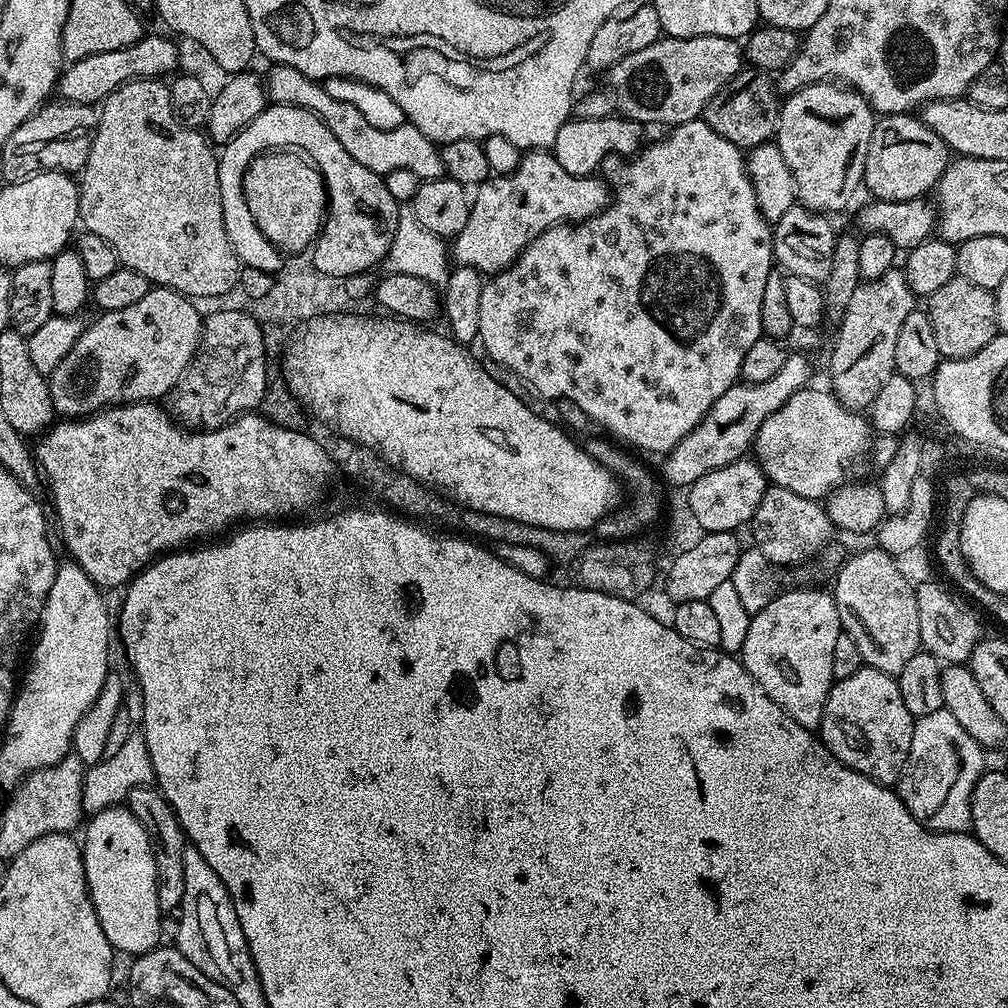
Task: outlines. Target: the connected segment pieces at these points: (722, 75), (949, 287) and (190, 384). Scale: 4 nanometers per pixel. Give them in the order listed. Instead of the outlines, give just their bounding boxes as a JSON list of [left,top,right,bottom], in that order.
[[607,36,745,126],[926,275,998,360],[166,308,270,430]]

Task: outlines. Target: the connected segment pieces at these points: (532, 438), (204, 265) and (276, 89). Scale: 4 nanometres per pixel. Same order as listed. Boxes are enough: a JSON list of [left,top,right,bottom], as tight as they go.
[[282,312,618,534],[79,79,242,298],[265,65,445,182]]

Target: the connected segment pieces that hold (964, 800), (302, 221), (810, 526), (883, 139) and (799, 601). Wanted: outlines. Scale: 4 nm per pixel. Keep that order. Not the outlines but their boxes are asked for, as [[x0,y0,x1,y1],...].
[[898,710,986,832],[244,150,328,254],[751,486,834,566],[863,112,950,202],[738,588,842,729]]

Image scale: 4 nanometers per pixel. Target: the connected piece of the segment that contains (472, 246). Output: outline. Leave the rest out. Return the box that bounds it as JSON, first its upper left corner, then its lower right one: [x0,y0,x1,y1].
[450,150,610,274]

